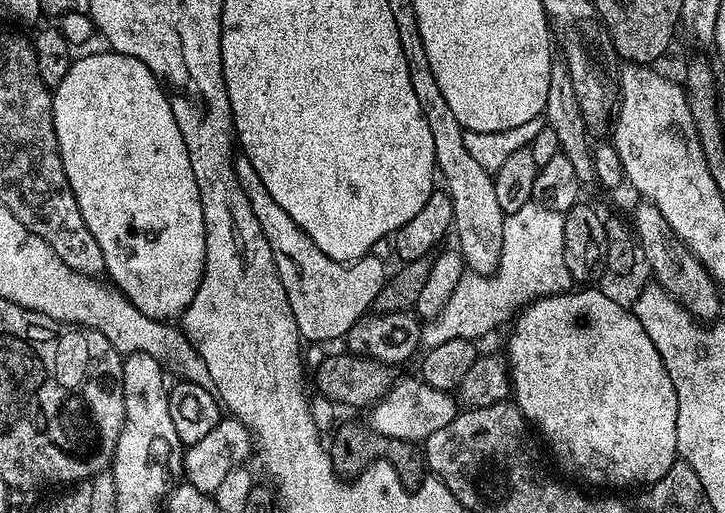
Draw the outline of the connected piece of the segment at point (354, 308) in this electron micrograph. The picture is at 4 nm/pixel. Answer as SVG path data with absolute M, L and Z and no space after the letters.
M248 182L244 184L244 193L248 195L254 218L258 218L258 226L262 226L266 242L270 242L278 278L286 290L286 298L301 337L305 341L347 337L350 326L354 326L356 320L361 320L376 303L386 279L383 262L376 254L348 263L334 260L314 246L308 233L303 232L274 198L270 198L270 190L266 190L266 186L259 182Z

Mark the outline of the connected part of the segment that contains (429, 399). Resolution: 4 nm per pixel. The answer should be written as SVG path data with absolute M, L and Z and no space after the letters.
M423 378L416 380L397 379L390 391L371 405L373 432L389 436L405 442L423 442L430 438L442 426L450 426L450 422L458 415L458 400L453 393L434 390Z

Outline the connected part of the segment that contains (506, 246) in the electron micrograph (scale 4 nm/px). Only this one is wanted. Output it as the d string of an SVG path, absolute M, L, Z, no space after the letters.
M538 203L522 206L522 210L509 212L504 217L502 226L502 258L496 269L487 276L469 271L454 286L454 294L450 294L450 302L442 306L442 310L433 320L427 321L420 330L420 342L425 349L442 346L442 342L451 340L479 341L479 336L488 336L495 328L509 323L521 308L527 308L543 296L555 296L569 287L570 277L564 261L564 213L555 212Z

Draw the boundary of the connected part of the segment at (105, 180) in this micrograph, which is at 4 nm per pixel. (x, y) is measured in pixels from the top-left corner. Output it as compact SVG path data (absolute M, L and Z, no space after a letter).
M103 50L92 52L89 56L73 59L70 70L66 70L66 78L58 82L58 86L51 93L53 106L53 124L57 134L58 150L61 152L62 166L65 168L66 178L69 179L70 190L77 199L78 209L86 226L92 231L102 258L105 259L104 269L110 274L111 283L115 285L131 304L142 314L152 320L172 322L183 317L184 311L192 305L194 294L204 276L204 259L206 258L206 226L202 214L202 202L198 194L198 182L194 182L194 170L190 170L190 154L186 154L186 142L182 142L182 130L174 122L172 107L168 101L169 93L163 84L157 80L156 75L147 68L138 58L130 58L121 52Z

